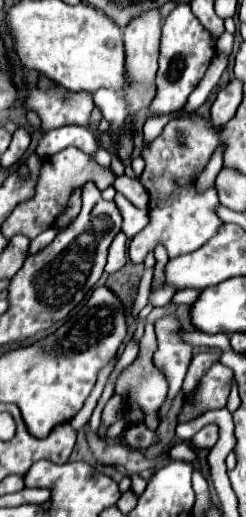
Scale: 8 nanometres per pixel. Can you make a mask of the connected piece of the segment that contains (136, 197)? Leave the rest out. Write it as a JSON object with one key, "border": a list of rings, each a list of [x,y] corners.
{"border":[[[121,175],[121,177],[115,179],[115,189],[117,189],[119,193],[123,193],[135,207],[139,207],[139,209],[147,209],[149,195],[147,195],[147,189],[141,185],[139,179]]]}

